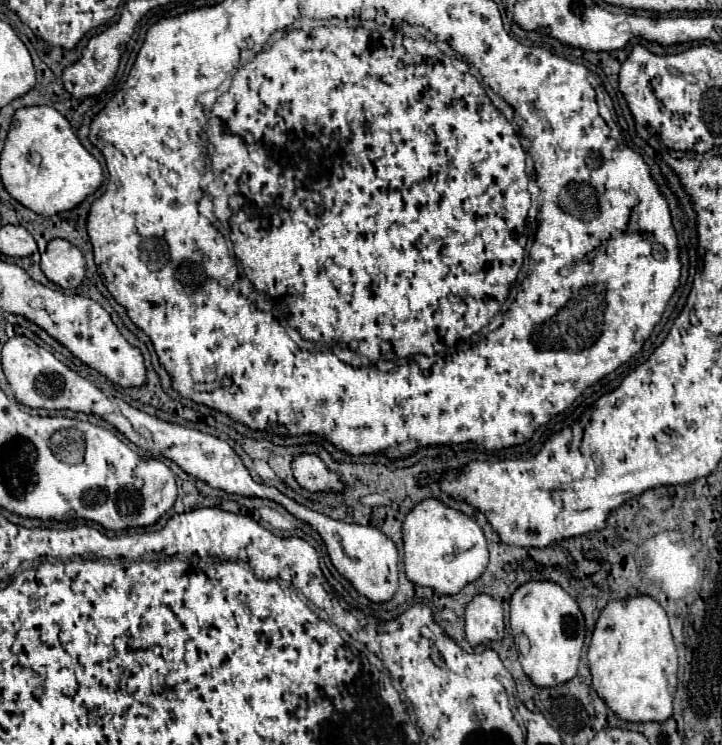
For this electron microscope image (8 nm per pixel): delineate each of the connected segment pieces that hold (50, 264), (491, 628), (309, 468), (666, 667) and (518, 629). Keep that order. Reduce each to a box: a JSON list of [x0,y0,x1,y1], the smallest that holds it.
[[40,239,86,289],[466,595,504,647],[292,453,346,493],[588,595,678,721],[510,583,584,689]]

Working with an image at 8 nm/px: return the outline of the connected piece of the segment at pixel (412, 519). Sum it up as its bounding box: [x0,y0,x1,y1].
[402,499,488,595]

